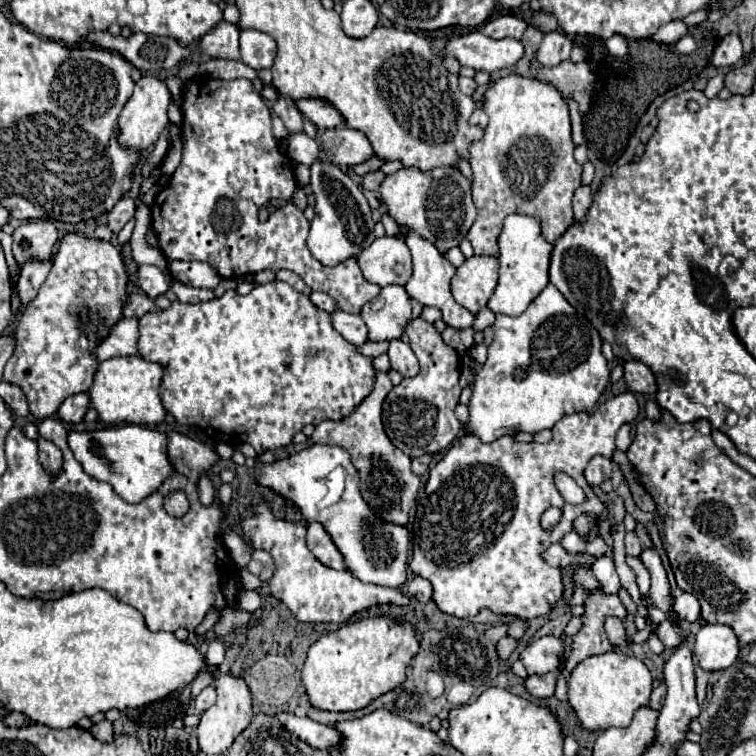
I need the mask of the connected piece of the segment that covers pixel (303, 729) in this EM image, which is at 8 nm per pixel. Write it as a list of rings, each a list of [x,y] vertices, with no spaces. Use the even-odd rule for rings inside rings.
[[[278,713],[278,719],[290,733],[298,735],[302,741],[306,741],[308,745],[318,747],[318,749],[328,747],[334,751],[342,739],[336,729],[320,725],[320,723],[306,719],[306,717],[296,717],[292,713]]]

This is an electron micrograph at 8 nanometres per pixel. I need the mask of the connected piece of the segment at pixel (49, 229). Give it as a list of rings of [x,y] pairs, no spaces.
[[[38,219],[16,227],[12,239],[14,239],[12,243],[14,259],[22,267],[32,259],[52,261],[52,251],[58,241],[58,231],[50,219]]]

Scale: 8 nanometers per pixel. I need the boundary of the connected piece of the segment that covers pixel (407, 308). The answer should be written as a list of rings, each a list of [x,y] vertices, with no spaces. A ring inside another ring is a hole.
[[[386,285],[378,299],[366,303],[366,307],[362,309],[362,319],[370,331],[370,341],[392,341],[392,339],[400,339],[404,333],[406,323],[412,319],[412,305],[410,305],[410,295],[406,293],[406,289],[402,285]]]

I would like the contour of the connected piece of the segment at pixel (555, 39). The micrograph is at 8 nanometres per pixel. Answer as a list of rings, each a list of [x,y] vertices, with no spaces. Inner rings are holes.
[[[558,31],[546,33],[542,45],[536,51],[536,59],[544,65],[544,67],[552,67],[558,65],[562,59],[566,59],[570,55],[572,49],[572,41]]]

